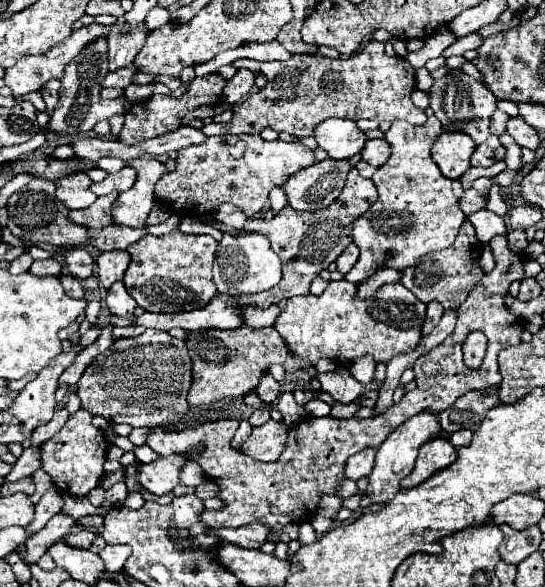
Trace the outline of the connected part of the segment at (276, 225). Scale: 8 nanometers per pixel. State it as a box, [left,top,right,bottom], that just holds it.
[232,169,378,307]

